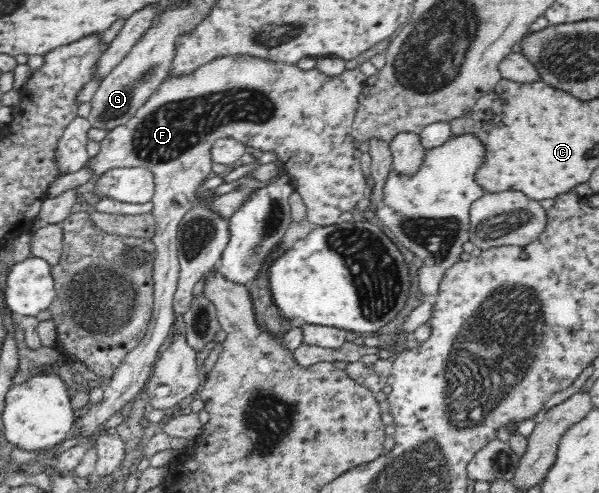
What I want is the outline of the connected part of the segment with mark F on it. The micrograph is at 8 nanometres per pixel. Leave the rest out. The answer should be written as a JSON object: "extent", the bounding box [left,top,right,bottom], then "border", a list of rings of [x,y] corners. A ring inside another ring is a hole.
{"extent":[78,54,367,436],"border":[[[239,54],[237,56],[221,56],[221,58],[215,58],[210,64],[201,66],[197,68],[195,72],[191,75],[185,76],[173,76],[173,78],[167,78],[163,81],[159,88],[150,96],[150,99],[141,105],[141,108],[135,112],[133,116],[125,124],[116,126],[112,128],[108,134],[100,142],[100,151],[96,153],[95,158],[87,160],[85,166],[92,169],[94,174],[94,179],[99,175],[111,170],[111,168],[129,168],[129,167],[145,167],[147,170],[150,170],[154,176],[155,190],[152,196],[151,202],[153,203],[152,213],[156,218],[156,229],[155,234],[152,236],[152,243],[156,246],[156,253],[154,258],[153,266],[153,279],[154,279],[154,301],[152,304],[152,318],[149,322],[147,333],[144,334],[143,340],[141,340],[138,346],[131,350],[127,355],[124,356],[123,362],[115,369],[113,376],[108,378],[106,382],[102,383],[102,389],[104,390],[103,399],[98,404],[93,406],[88,406],[84,411],[84,417],[78,423],[79,428],[81,428],[82,436],[89,436],[95,434],[103,434],[102,432],[106,429],[103,428],[103,424],[109,422],[111,417],[116,414],[116,412],[122,410],[128,402],[133,401],[137,396],[143,395],[145,391],[145,384],[149,380],[149,377],[152,375],[152,368],[155,364],[157,358],[158,349],[166,342],[168,335],[172,332],[172,324],[176,316],[174,315],[174,297],[178,287],[178,279],[180,272],[180,263],[178,261],[178,228],[181,219],[184,217],[184,214],[194,205],[194,201],[198,198],[197,188],[203,184],[207,179],[209,172],[211,171],[211,166],[213,164],[211,158],[211,147],[214,145],[214,142],[219,139],[235,139],[239,142],[242,142],[245,146],[252,146],[262,150],[263,152],[275,151],[279,158],[277,158],[280,167],[285,170],[290,178],[291,184],[294,186],[294,190],[299,192],[302,200],[306,204],[306,216],[311,224],[317,224],[318,227],[325,227],[327,225],[332,225],[337,222],[341,222],[339,216],[343,212],[353,211],[359,200],[365,198],[365,188],[367,188],[367,183],[363,172],[361,171],[361,163],[358,159],[353,156],[353,142],[355,141],[352,138],[352,124],[358,109],[357,98],[361,92],[366,92],[365,80],[367,77],[359,70],[359,68],[354,70],[345,70],[342,74],[338,76],[328,76],[325,73],[319,72],[317,68],[312,70],[301,70],[296,64],[288,63],[275,63],[271,60],[265,60],[261,58],[255,58],[254,56],[249,56],[247,54]]]}

